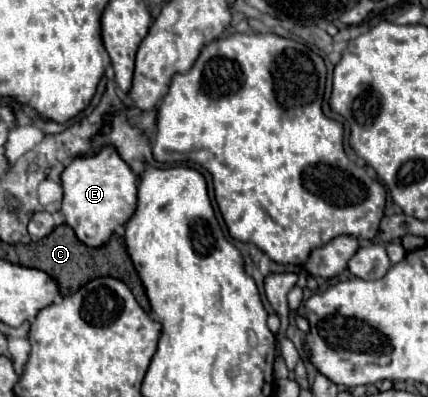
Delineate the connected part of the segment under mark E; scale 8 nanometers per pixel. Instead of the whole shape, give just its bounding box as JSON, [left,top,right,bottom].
[62,147,136,247]

